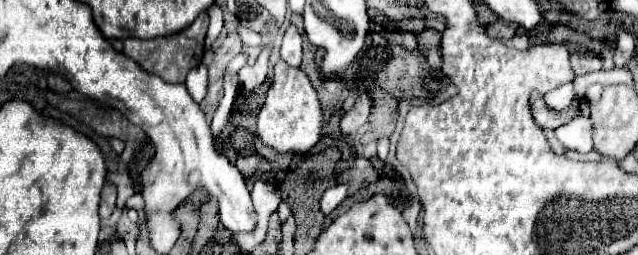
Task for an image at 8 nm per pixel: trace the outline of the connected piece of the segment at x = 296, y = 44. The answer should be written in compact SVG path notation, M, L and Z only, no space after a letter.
M289 26L287 32L285 32L285 36L283 36L281 58L289 66L295 66L295 68L301 66L301 34L297 32L295 26Z

